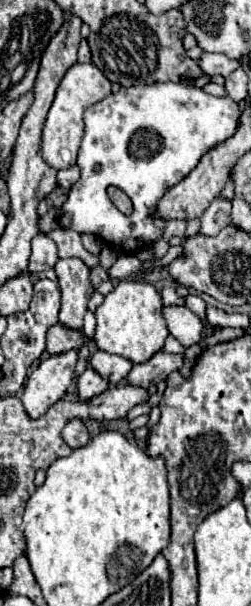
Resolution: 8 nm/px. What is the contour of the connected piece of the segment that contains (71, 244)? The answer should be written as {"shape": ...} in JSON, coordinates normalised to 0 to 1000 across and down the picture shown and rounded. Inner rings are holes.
{"shape":[[[223,378],[223,381],[199,381],[191,391],[207,398],[223,398],[231,404],[231,421],[255,427],[255,424],[311,424],[327,431],[343,431],[351,441],[375,441],[390,434],[390,424],[351,417],[335,408],[327,408],[327,398],[319,398],[319,388],[279,381],[279,378]]]}

